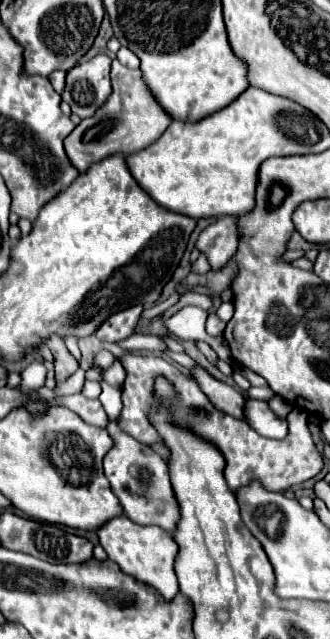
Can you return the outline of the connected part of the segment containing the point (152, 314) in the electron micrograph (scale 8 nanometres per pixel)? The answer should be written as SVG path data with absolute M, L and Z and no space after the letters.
M175 293L171 295L167 300L163 301L162 303L158 303L155 306L146 309L142 312L141 317L144 319L152 319L157 317L158 315L164 313L168 308L173 306L179 301L181 294Z

